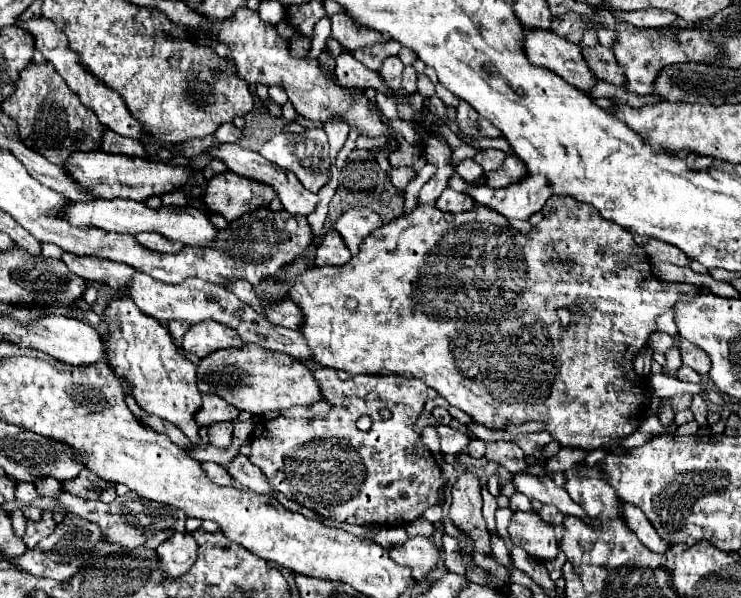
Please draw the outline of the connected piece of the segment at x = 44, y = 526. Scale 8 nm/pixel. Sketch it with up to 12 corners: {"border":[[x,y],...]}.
{"border":[[49,510],[41,520],[27,520],[23,542],[33,548],[55,530]]}

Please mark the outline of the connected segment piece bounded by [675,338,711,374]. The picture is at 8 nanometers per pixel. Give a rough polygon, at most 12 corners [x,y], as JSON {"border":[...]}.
{"border":[[675,338],[685,366],[707,374],[711,360],[685,338]]}

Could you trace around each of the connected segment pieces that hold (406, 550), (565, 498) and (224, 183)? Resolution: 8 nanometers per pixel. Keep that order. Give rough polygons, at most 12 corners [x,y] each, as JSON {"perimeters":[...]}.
{"perimeters":[[[409,538],[389,556],[423,580],[441,564],[427,538]],[[517,474],[517,492],[557,506],[563,514],[591,518],[551,476]],[[215,174],[205,188],[209,212],[233,222],[277,194],[239,174]]]}

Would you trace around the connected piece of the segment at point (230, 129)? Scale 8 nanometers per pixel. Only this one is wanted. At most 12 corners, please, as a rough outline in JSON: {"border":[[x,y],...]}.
{"border":[[223,124],[215,132],[217,142],[237,142],[243,138],[233,124]]}

